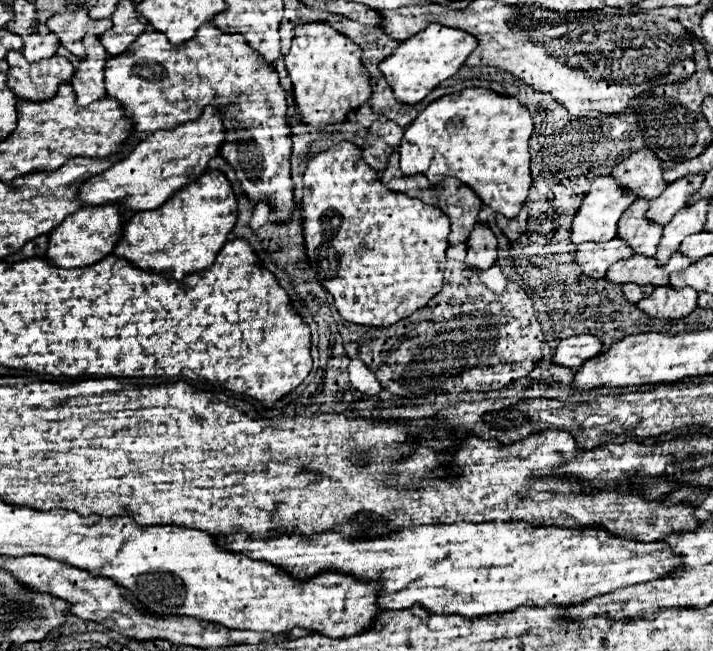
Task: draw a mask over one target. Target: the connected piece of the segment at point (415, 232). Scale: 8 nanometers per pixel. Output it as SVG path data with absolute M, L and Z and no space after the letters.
M340 142L310 158L304 172L302 210L308 260L316 268L326 292L332 294L344 320L364 326L392 326L426 306L442 290L450 220L442 210L418 198L390 192L380 182L378 172L362 160L360 148L352 142Z

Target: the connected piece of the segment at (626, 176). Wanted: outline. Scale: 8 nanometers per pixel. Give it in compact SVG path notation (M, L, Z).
M638 150L622 160L618 166L614 166L612 178L616 178L616 182L620 182L620 188L624 186L626 192L632 192L638 198L646 200L658 198L666 188L666 182L662 180L660 160L650 150Z

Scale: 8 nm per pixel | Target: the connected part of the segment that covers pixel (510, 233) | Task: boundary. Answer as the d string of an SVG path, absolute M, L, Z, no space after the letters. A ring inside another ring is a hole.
M526 206L520 210L520 214L518 214L516 218L506 218L506 216L496 214L496 222L498 222L500 230L504 232L504 236L506 236L510 242L518 240L518 238L526 232L526 220L528 220L528 210L526 210Z

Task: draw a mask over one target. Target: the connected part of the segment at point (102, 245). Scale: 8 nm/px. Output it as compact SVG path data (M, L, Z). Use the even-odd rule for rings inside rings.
M106 204L94 208L90 206L80 208L50 232L46 260L50 260L50 264L58 268L90 266L100 262L104 256L108 256L114 250L120 236L122 236L122 216L118 206Z

